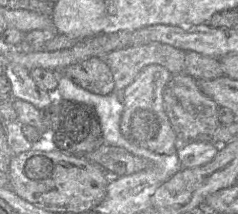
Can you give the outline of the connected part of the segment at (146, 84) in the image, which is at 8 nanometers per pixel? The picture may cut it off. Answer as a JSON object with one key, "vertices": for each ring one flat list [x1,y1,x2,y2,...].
{"vertices":[[152,64,143,68,135,80,122,91,123,112,120,131,124,138,157,154,176,153,179,138,164,110,163,91,172,74,163,66]]}

